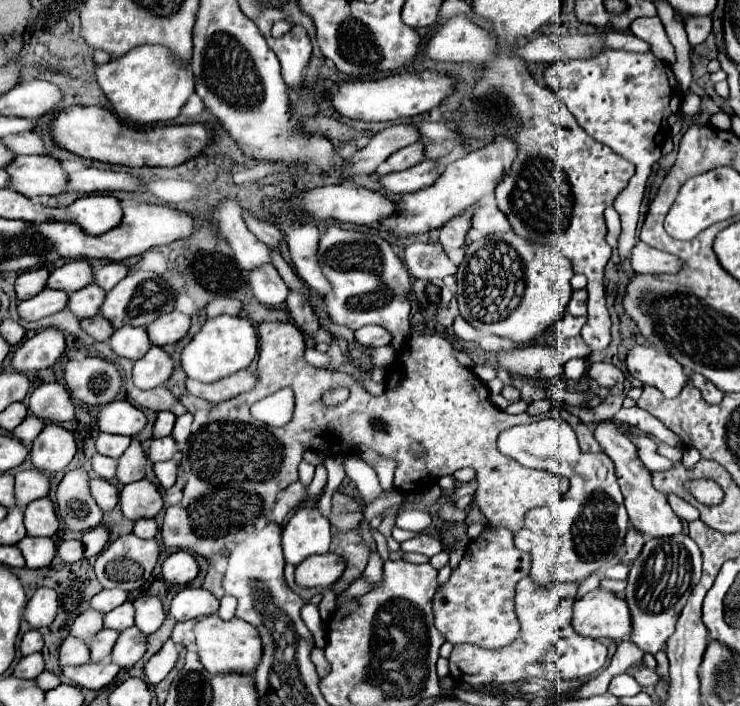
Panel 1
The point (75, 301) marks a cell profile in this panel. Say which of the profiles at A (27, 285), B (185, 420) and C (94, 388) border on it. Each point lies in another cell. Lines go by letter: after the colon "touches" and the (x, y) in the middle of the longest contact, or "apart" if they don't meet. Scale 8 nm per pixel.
A: apart
B: apart
C: apart

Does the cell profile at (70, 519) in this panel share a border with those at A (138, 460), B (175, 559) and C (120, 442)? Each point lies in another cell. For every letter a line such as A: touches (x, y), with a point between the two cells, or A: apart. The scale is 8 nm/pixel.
A: apart
B: apart
C: apart

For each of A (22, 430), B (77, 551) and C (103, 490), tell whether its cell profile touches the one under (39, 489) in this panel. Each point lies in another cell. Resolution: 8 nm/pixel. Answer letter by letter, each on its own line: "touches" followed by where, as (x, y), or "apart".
A: apart
B: apart
C: apart

